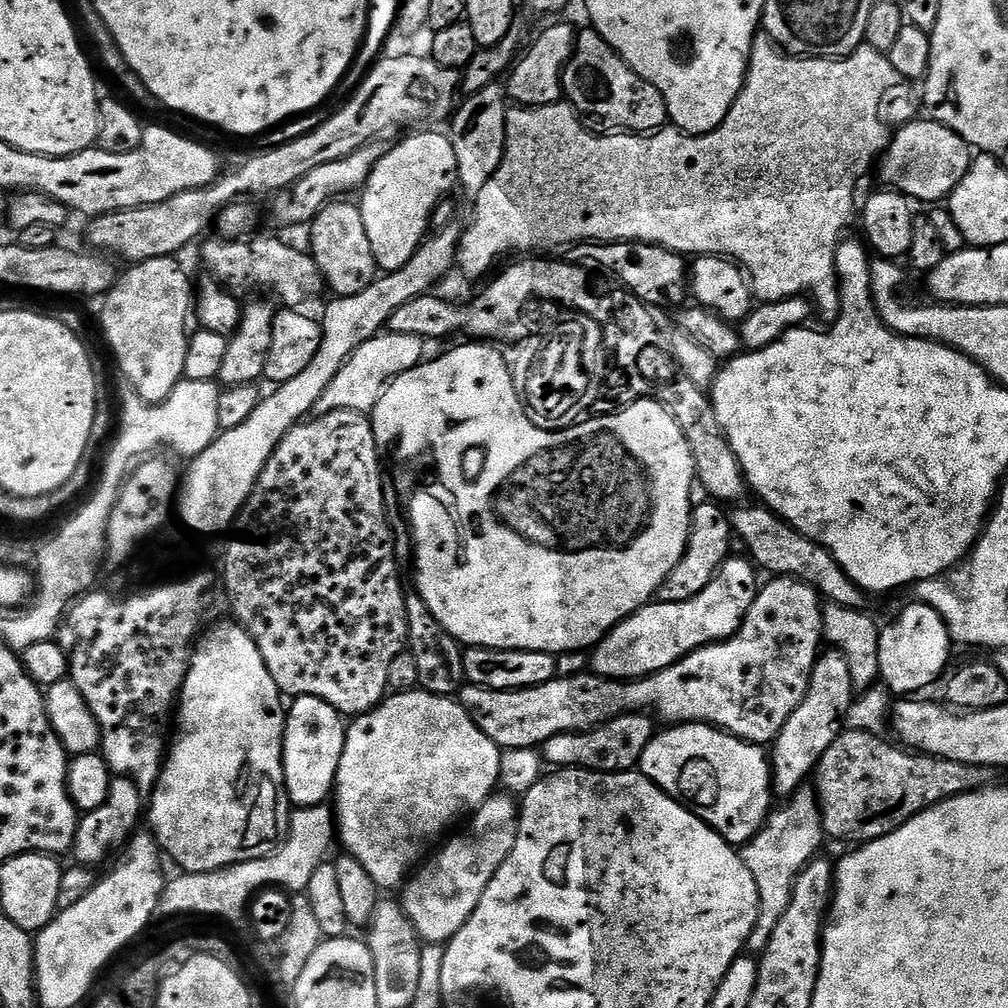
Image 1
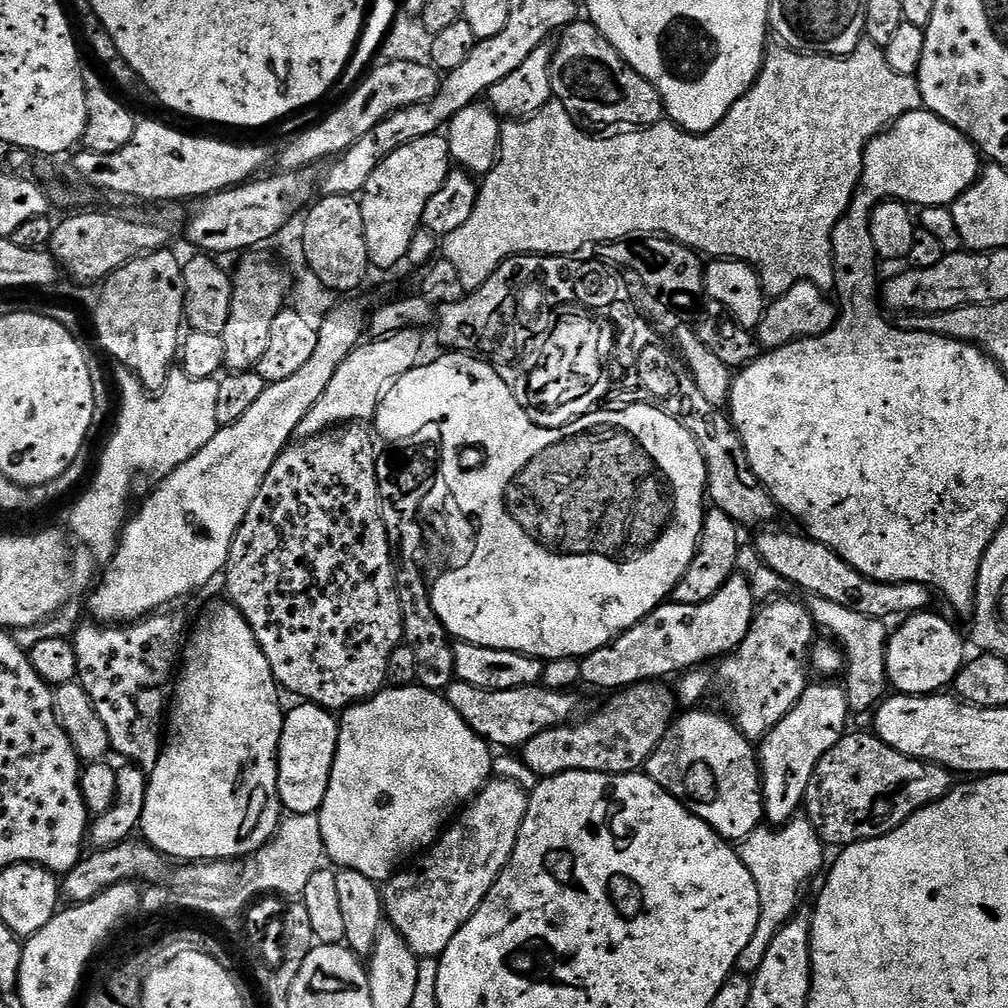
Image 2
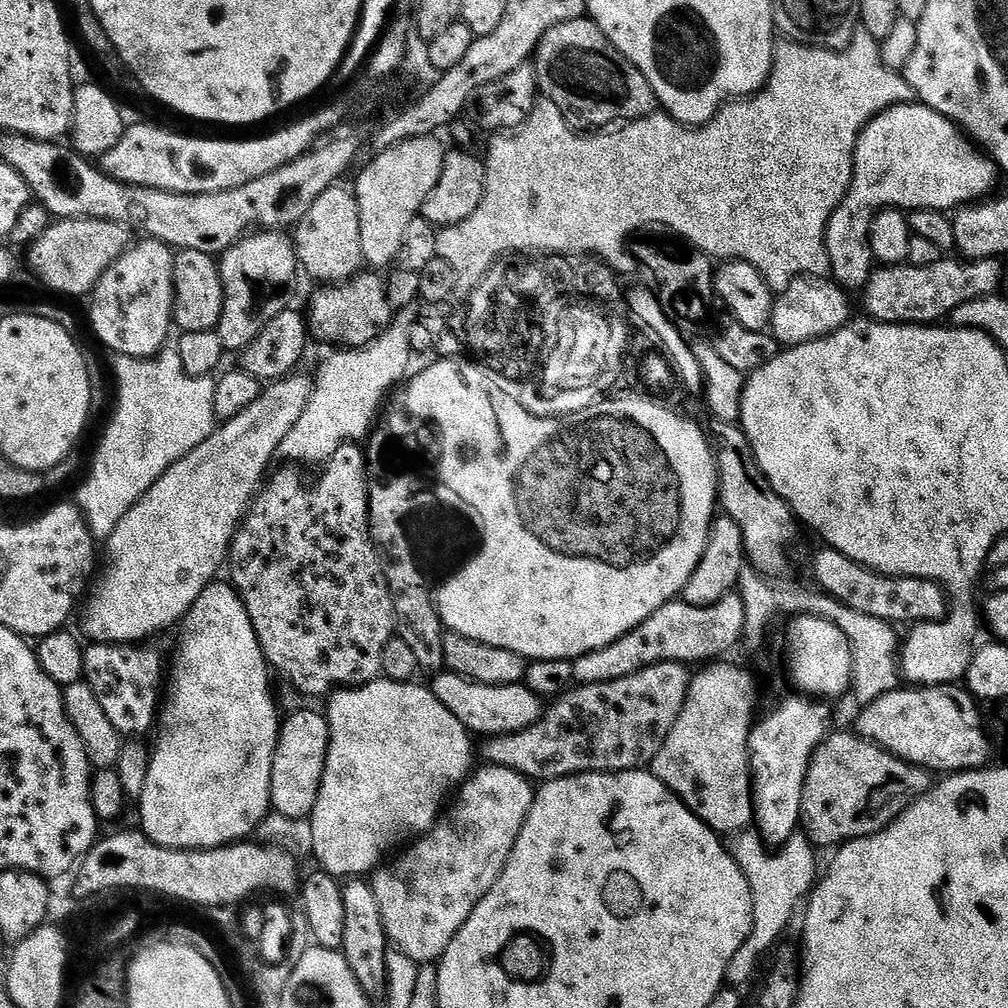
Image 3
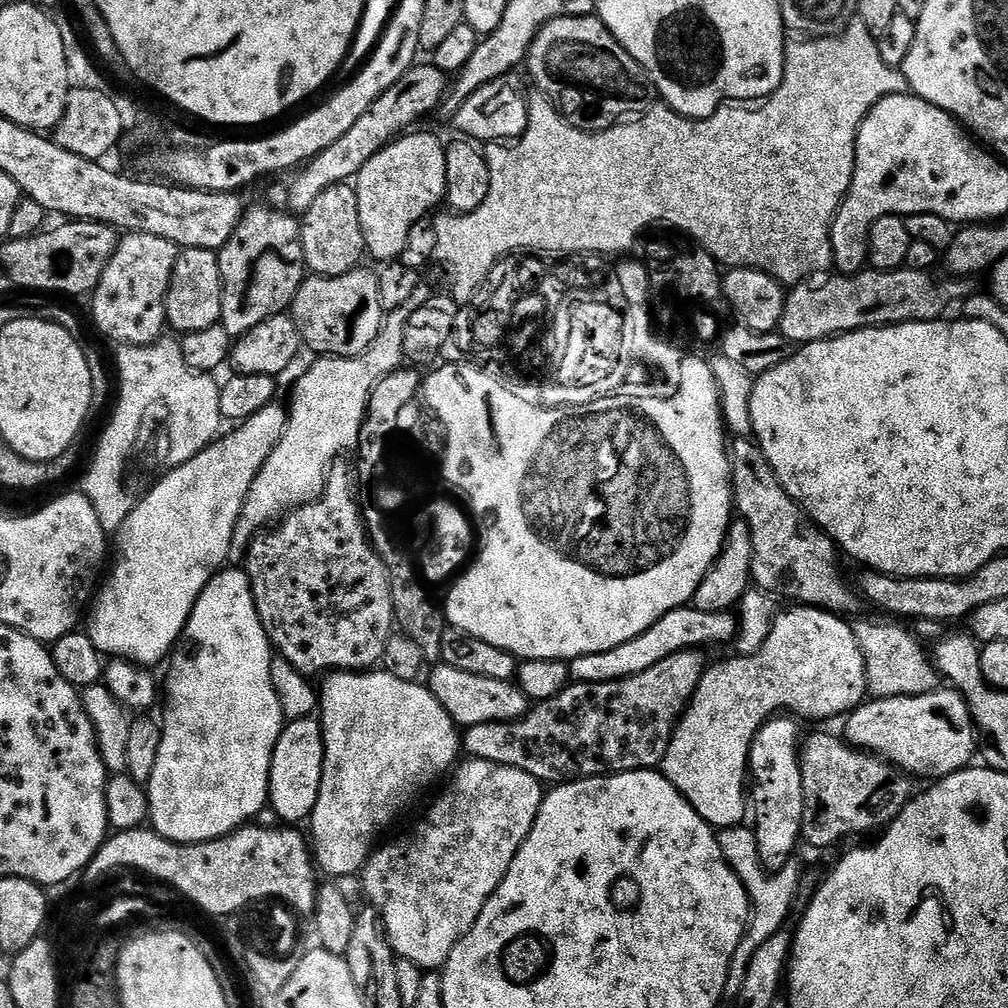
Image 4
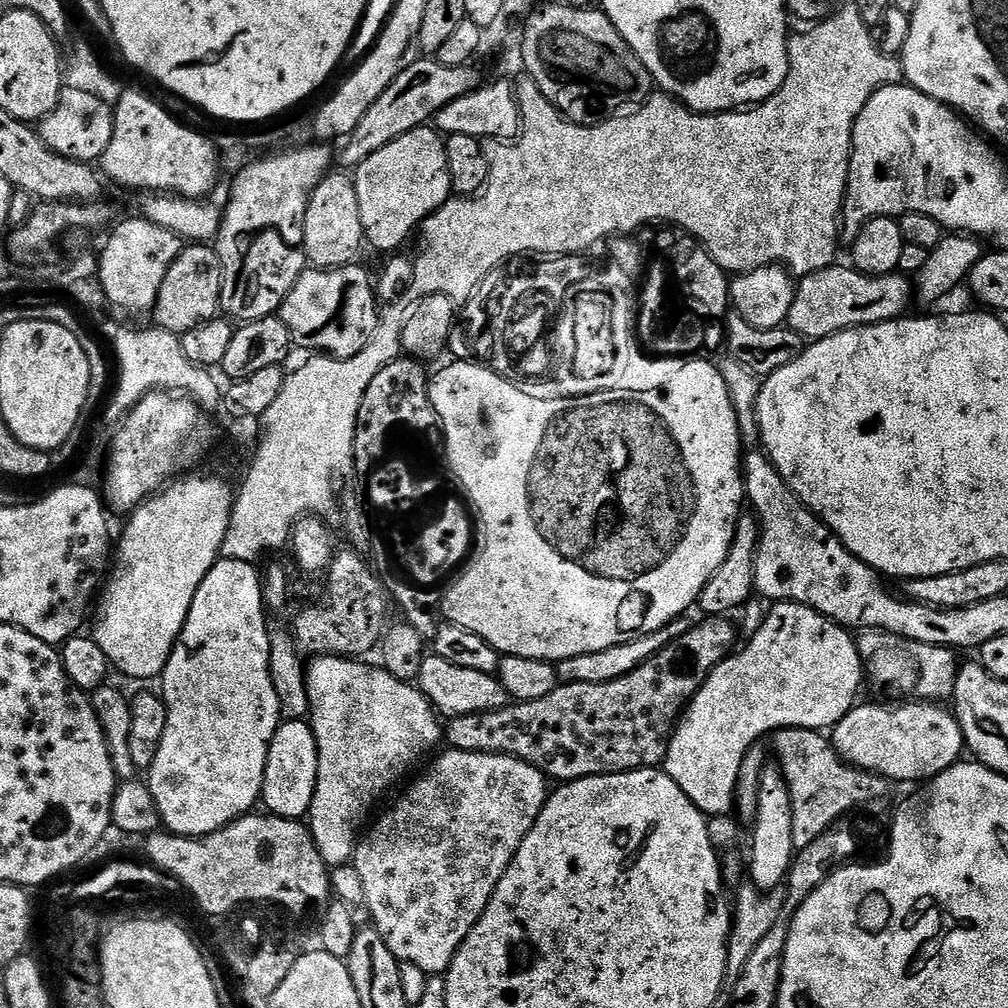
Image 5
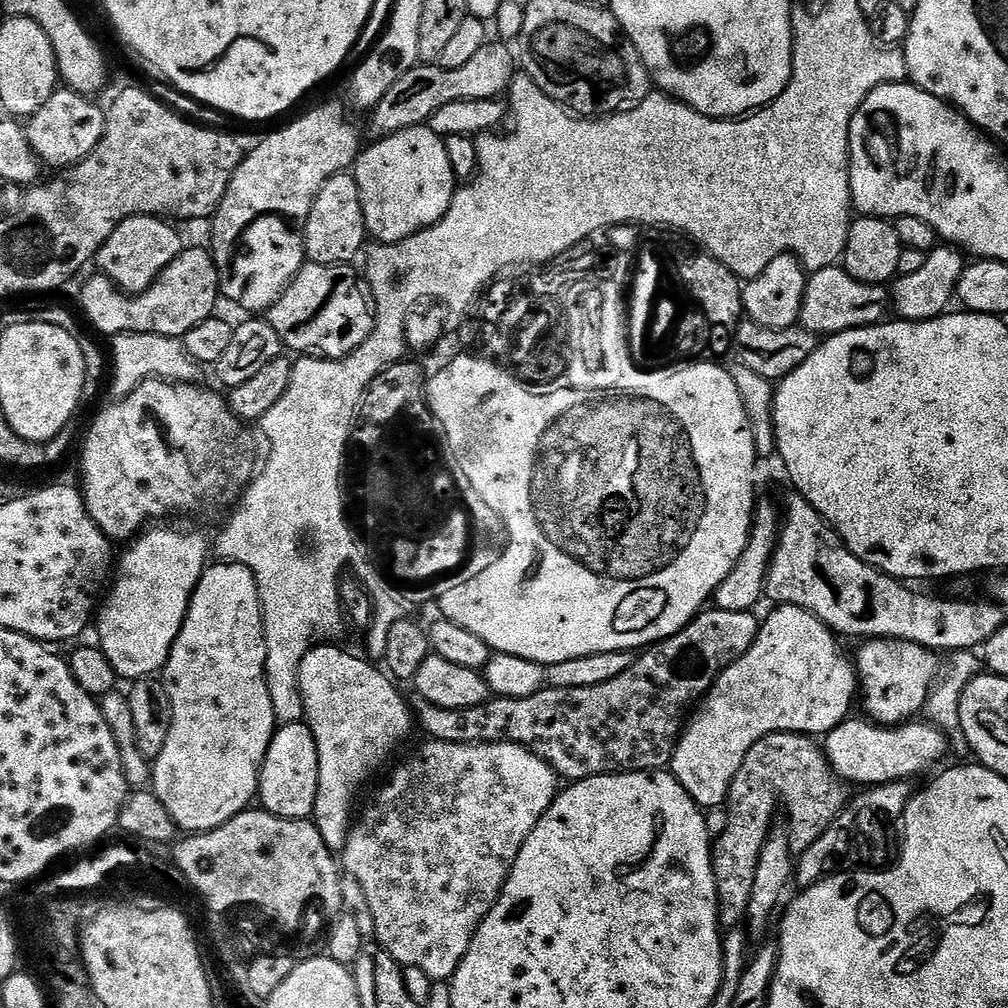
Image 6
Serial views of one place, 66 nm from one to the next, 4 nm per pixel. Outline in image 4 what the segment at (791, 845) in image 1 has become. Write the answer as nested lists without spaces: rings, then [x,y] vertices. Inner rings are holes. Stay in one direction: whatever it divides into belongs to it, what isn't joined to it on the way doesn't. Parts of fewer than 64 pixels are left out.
[[[737,826],[719,829],[718,839],[722,858],[726,858],[728,865],[744,881],[744,889],[750,905],[750,923],[744,932],[742,942],[738,942],[738,950],[734,950],[734,958],[730,962],[728,971],[728,981],[724,987],[725,997],[735,998],[742,990],[742,982],[746,982],[746,970],[750,970],[750,958],[754,958],[758,946],[762,946],[762,942],[766,942],[766,938],[778,934],[778,930],[789,923],[788,920],[792,916],[792,903],[800,889],[802,868],[799,868],[799,863],[793,862],[786,865],[781,872],[765,874],[766,869],[761,866],[758,858],[756,833],[751,827]]]

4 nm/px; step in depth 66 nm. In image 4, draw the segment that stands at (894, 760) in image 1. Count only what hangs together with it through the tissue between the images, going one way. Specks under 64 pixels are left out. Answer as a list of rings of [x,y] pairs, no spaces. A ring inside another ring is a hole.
[[[816,732],[809,740],[807,737],[803,741],[798,752],[804,795],[802,840],[805,845],[813,844],[816,848],[828,848],[847,836],[860,836],[863,832],[874,831],[875,828],[887,828],[914,795],[914,780],[907,772],[900,771],[893,764],[873,756],[870,752],[862,752],[859,748],[852,747],[847,740],[836,736],[831,736],[828,732]]]

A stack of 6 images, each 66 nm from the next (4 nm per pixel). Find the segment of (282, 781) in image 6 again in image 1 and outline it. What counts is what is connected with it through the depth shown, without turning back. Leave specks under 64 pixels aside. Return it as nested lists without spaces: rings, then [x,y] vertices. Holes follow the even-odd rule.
[[[297,696],[291,701],[284,718],[284,789],[297,809],[318,806],[333,795],[345,731],[345,717],[322,698]]]

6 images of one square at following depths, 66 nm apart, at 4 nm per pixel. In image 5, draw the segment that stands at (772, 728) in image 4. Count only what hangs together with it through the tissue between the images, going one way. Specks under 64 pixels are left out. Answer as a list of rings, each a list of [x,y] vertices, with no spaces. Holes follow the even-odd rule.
[[[765,767],[760,775],[760,789],[756,814],[752,824],[752,861],[747,861],[746,870],[751,876],[751,883],[759,888],[761,893],[772,894],[776,887],[783,885],[788,879],[788,871],[792,859],[798,851],[794,842],[794,806],[788,784],[780,773],[779,767]]]

